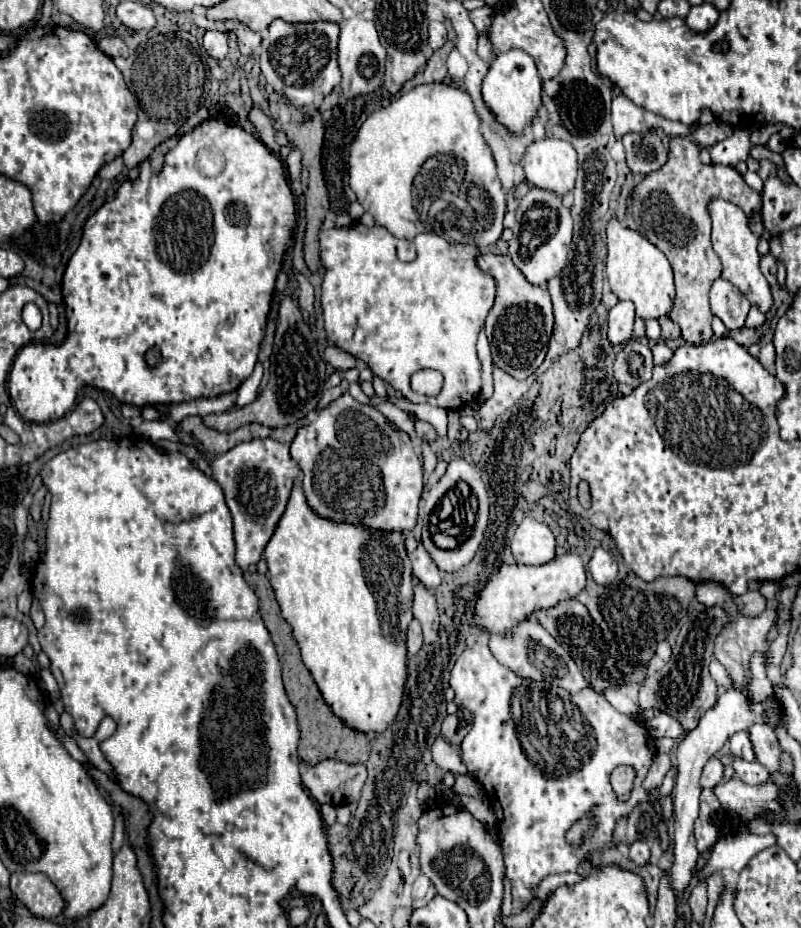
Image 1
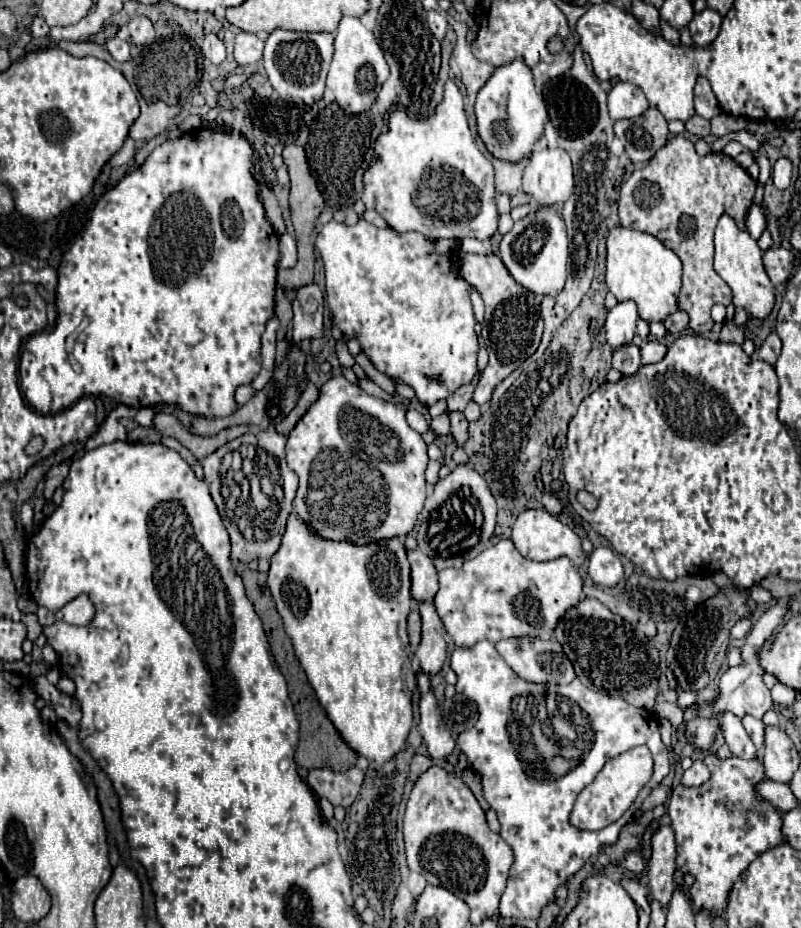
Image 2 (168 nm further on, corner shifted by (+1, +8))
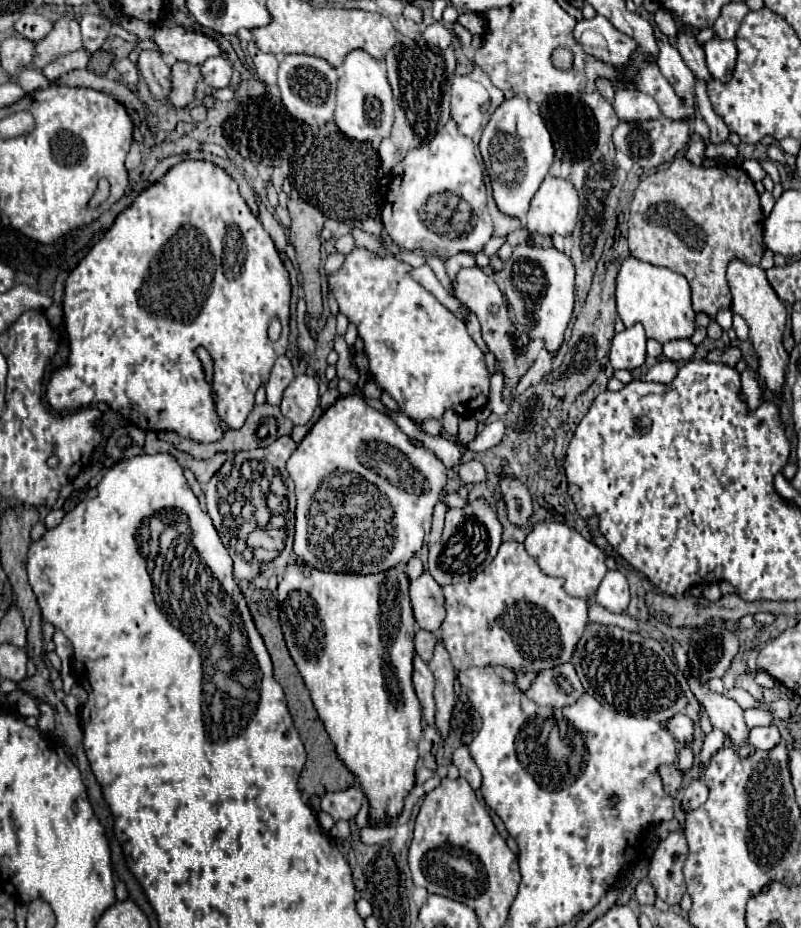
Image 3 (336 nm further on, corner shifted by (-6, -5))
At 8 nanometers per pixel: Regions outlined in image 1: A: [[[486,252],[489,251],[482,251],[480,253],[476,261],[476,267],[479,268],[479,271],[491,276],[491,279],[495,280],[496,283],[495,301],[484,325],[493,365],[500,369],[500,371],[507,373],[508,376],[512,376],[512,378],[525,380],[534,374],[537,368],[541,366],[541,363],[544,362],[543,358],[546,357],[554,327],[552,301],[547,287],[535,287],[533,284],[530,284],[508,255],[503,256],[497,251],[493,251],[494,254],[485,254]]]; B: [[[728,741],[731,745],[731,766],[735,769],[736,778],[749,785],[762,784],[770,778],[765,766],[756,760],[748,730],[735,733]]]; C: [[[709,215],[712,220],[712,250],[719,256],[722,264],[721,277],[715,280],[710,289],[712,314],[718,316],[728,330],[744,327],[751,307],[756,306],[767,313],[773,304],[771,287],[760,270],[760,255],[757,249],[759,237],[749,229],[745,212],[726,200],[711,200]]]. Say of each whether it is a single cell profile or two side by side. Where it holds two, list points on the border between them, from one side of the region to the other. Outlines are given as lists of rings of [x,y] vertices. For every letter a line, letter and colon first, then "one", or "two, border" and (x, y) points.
A: one
B: two, border (730, 756), (737, 755), (748, 760), (755, 759)
C: two, border (719, 277), (726, 279), (752, 306)

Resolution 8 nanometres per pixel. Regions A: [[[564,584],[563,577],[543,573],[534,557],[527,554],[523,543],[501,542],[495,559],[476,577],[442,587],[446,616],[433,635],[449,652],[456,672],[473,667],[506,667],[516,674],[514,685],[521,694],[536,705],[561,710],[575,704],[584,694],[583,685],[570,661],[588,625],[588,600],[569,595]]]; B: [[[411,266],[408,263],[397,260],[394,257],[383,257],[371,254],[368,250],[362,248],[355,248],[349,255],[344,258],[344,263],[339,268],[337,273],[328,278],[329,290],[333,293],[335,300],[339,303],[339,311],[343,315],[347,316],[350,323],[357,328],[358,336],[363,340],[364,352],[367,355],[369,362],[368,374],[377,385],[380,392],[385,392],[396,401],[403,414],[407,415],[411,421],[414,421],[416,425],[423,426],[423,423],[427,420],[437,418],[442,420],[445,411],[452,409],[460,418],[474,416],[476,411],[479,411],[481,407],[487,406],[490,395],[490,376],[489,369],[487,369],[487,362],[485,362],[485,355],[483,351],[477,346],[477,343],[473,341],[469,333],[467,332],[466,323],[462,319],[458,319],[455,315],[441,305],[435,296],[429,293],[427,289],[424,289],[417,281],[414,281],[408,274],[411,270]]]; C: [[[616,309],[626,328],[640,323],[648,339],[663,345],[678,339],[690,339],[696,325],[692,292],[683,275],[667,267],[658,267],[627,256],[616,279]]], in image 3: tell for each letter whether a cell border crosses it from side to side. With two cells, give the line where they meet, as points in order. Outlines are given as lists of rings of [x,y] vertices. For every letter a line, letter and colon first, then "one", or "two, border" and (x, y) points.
A: two, border (569, 662), (543, 669), (536, 675), (524, 694)
B: one
C: one

